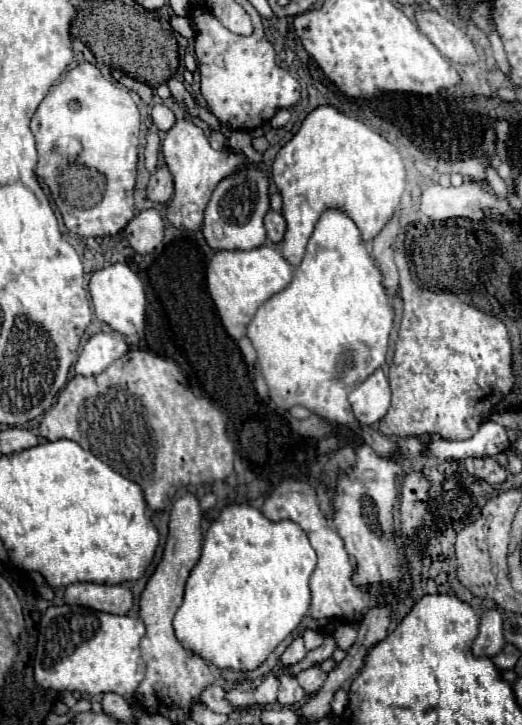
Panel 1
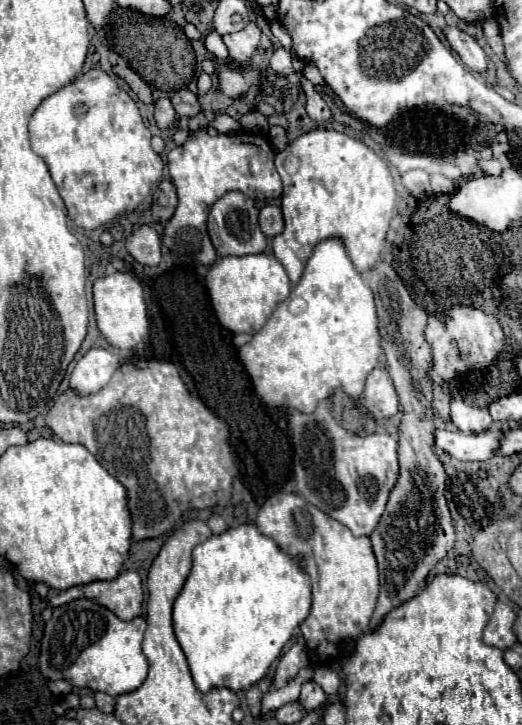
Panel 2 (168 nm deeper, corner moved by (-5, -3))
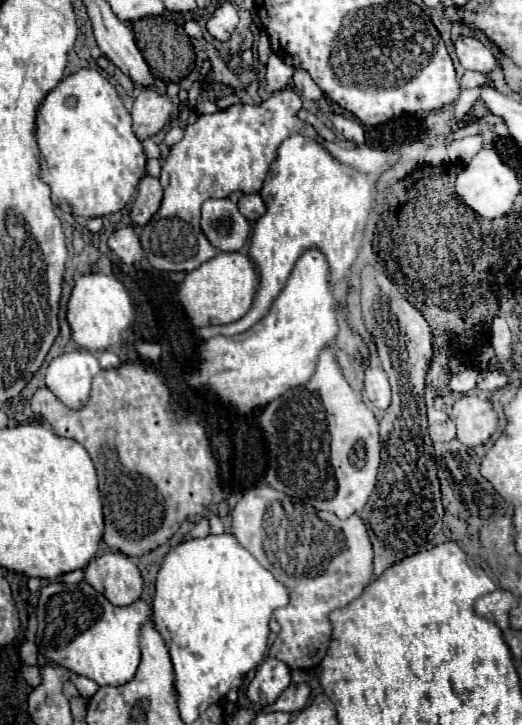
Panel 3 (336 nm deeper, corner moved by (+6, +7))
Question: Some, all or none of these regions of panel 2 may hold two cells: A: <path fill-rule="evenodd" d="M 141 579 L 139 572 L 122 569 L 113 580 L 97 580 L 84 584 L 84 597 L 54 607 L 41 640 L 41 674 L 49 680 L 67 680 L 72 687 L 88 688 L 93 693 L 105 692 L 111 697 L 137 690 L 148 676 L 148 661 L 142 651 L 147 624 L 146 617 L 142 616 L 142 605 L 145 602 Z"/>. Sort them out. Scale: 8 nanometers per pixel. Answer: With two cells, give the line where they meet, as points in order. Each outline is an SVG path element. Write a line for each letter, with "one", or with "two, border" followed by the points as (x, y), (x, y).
A: two, border (84, 597), (89, 597), (102, 606), (105, 605), (124, 620), (141, 615)

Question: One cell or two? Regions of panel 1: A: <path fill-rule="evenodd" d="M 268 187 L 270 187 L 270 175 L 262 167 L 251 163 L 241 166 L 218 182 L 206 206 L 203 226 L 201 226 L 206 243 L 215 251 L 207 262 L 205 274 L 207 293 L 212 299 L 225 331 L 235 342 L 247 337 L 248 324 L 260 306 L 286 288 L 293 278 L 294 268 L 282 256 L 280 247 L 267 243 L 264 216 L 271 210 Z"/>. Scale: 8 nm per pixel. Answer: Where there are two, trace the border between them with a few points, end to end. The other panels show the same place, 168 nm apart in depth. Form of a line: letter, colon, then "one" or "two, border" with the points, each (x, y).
A: two, border (266, 243), (250, 249), (221, 249), (215, 252)

